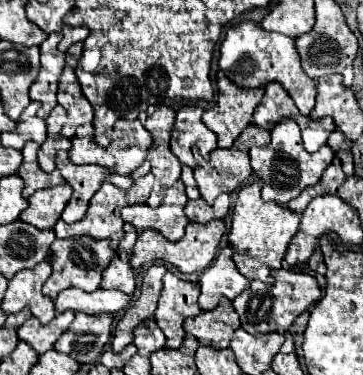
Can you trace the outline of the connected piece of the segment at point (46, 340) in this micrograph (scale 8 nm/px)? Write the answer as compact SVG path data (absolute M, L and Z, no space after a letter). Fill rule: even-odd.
M63 312L63 314L57 314L49 324L41 324L37 318L29 318L17 330L17 336L19 340L27 342L37 354L45 354L47 350L53 348L57 338L69 328L69 324L73 322L73 316L75 316L73 312Z

